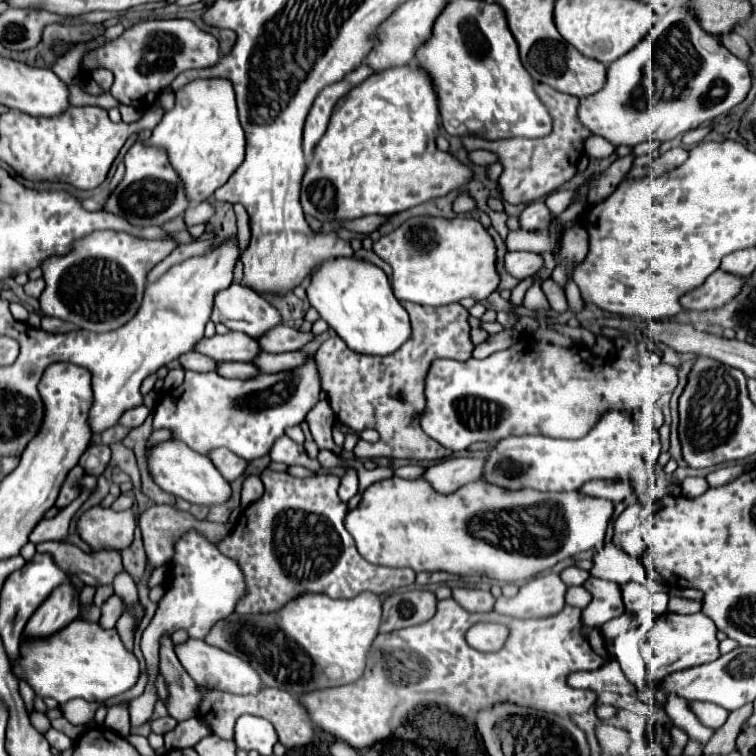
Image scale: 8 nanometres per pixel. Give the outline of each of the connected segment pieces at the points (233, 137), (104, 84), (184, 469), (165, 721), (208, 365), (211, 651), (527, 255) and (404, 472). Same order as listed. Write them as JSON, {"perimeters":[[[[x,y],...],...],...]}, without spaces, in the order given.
{"perimeters":[[[[195,80],[175,92],[175,108],[165,112],[163,120],[155,126],[149,146],[167,152],[173,170],[183,182],[189,202],[203,202],[229,180],[245,158],[245,132],[239,124],[235,92],[229,80]]],[[[95,68],[91,72],[91,78],[103,88],[103,90],[110,90],[113,84],[113,74],[107,72],[107,68]]],[[[179,440],[161,442],[155,448],[151,448],[149,456],[147,456],[147,464],[149,464],[151,478],[165,492],[169,492],[169,494],[173,494],[177,498],[183,498],[183,500],[187,500],[191,504],[211,508],[211,506],[221,506],[231,498],[231,486],[219,474],[219,470],[213,466],[213,462],[203,454],[195,454],[191,448],[187,448]]],[[[165,716],[165,718],[157,718],[157,720],[151,720],[151,730],[155,734],[167,734],[169,730],[173,730],[177,726],[177,720],[171,718],[171,716]]],[[[189,352],[189,354],[183,354],[181,358],[179,358],[179,362],[181,362],[181,366],[185,368],[185,370],[193,370],[193,372],[213,372],[215,370],[215,366],[219,364],[217,360],[213,360],[213,358],[207,358],[205,354],[199,354],[199,352]]],[[[189,638],[185,644],[177,646],[175,652],[183,668],[199,686],[207,686],[211,690],[221,690],[229,694],[259,694],[259,688],[263,688],[263,682],[251,664],[243,662],[243,658],[235,654],[227,654],[225,650],[219,650],[217,646],[207,644],[205,640]]],[[[507,252],[505,254],[505,270],[517,278],[523,280],[527,276],[533,276],[543,266],[543,258],[535,252]]],[[[401,466],[395,470],[395,476],[405,478],[405,480],[415,480],[415,478],[419,478],[421,472],[425,472],[425,468],[421,468],[421,466]]]]}

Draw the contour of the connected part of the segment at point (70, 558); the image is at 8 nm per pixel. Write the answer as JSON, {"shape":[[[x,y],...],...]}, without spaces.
{"shape":[[[41,542],[37,544],[37,552],[51,552],[63,572],[73,572],[93,588],[113,584],[115,576],[123,572],[121,554],[115,554],[113,550],[83,552],[69,542]]]}

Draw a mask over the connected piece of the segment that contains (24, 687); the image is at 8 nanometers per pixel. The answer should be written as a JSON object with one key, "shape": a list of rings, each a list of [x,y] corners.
{"shape":[[[19,680],[19,694],[21,694],[23,702],[25,702],[27,712],[31,714],[31,712],[33,712],[33,700],[35,700],[35,692],[33,692],[33,688],[31,688],[31,686],[29,686],[25,680]]]}

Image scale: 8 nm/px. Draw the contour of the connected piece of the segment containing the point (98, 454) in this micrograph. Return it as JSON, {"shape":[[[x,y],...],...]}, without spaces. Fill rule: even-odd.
{"shape":[[[99,444],[99,446],[89,446],[89,448],[83,452],[83,456],[81,456],[81,460],[79,460],[79,466],[81,466],[87,474],[99,476],[99,474],[105,470],[105,466],[109,464],[109,456],[111,456],[109,446],[103,446],[103,444]]]}

